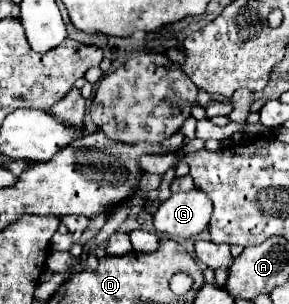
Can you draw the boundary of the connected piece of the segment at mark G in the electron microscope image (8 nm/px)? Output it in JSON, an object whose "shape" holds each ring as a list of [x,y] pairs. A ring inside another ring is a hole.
{"shape":[[[174,192],[154,214],[154,228],[160,234],[192,238],[208,226],[210,216],[212,202],[204,192]]]}

